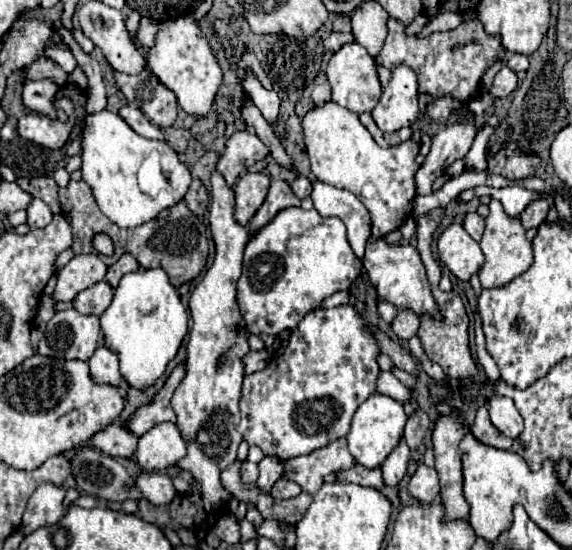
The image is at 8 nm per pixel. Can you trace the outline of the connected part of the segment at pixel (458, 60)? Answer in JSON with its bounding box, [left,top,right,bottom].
[377,18,505,100]

